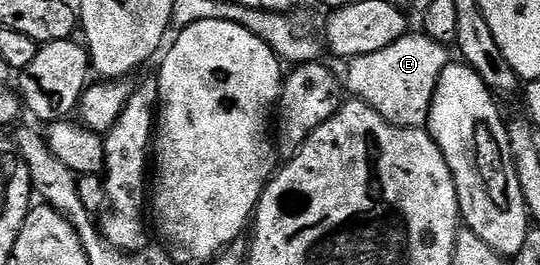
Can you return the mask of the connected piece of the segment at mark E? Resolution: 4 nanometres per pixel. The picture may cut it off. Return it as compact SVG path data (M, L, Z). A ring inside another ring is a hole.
M426 34L402 36L393 46L377 50L377 54L354 57L347 68L345 84L352 97L367 104L381 118L399 128L422 128L431 119L431 103L437 82L449 63L448 45ZM351 87L351 88L350 88Z

